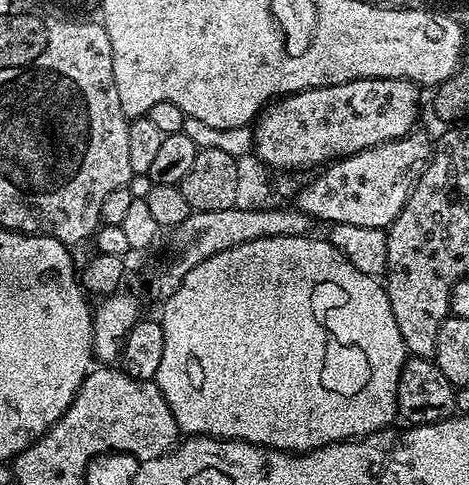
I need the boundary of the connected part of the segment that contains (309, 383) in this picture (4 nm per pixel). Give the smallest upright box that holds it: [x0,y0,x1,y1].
[155,235,407,453]

